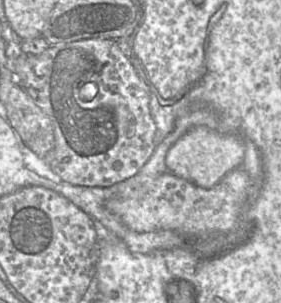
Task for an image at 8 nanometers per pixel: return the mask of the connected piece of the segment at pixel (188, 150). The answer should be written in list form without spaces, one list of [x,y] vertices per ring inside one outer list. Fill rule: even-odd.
[[[206,126],[187,130],[168,150],[165,164],[171,173],[202,188],[215,186],[229,171],[240,167],[245,145],[237,133],[220,133]]]

